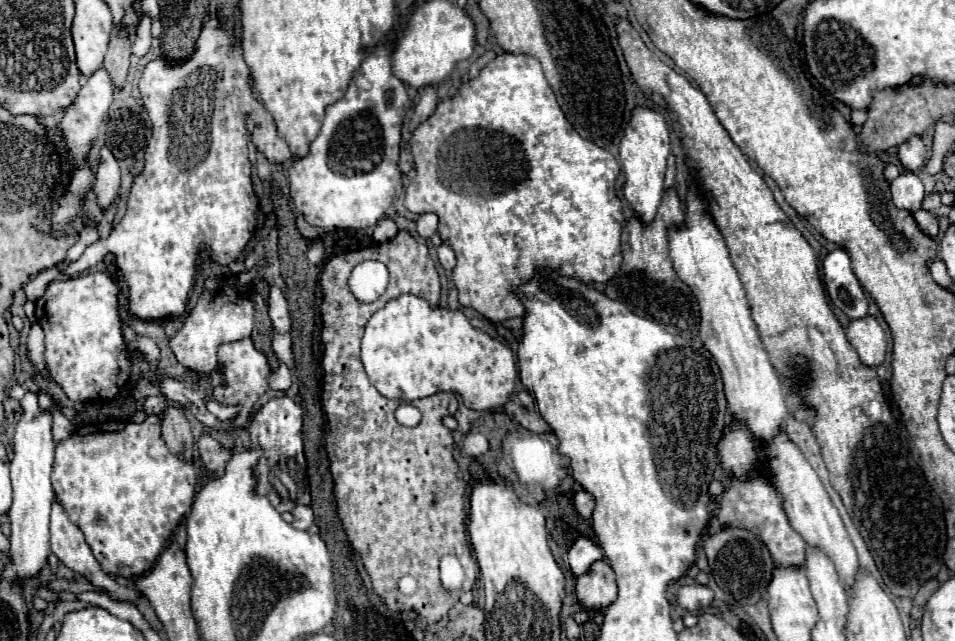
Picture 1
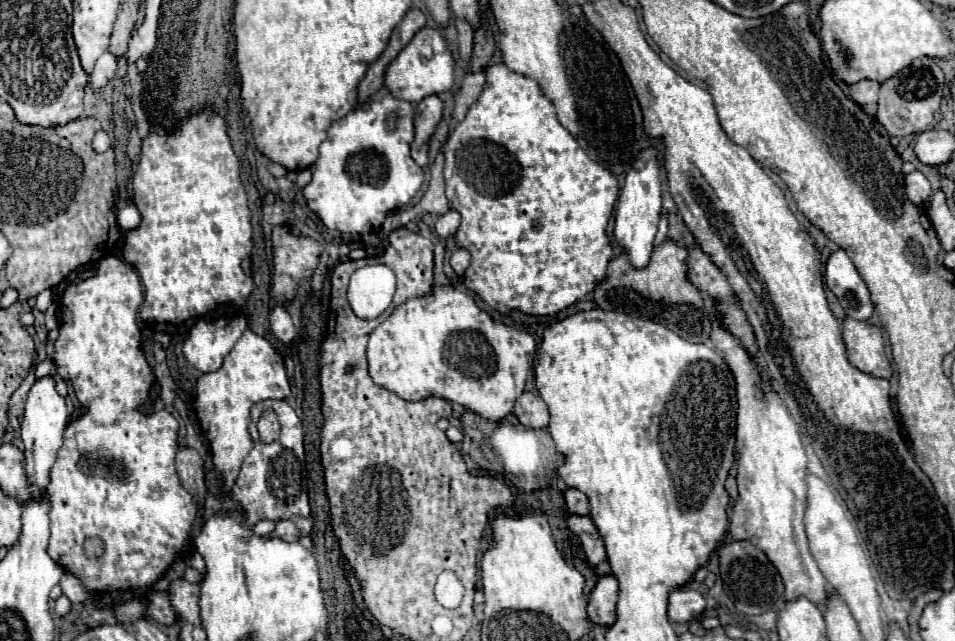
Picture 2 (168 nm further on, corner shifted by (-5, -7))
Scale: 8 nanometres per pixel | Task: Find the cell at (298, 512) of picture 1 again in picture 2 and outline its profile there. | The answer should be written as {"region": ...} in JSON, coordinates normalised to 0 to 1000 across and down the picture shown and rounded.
{"region":[[[303,810],[292,813],[290,822],[288,822],[288,828],[286,828],[284,835],[288,835],[288,832],[290,832],[294,841],[298,841],[298,844],[311,844],[311,841],[313,841],[313,828],[311,828],[309,816],[303,813]]]}

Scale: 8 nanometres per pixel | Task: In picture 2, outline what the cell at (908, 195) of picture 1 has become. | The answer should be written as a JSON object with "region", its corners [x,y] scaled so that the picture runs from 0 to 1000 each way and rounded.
{"region":[[[956,267],[948,276],[948,301],[952,304],[952,314],[960,323],[966,323],[969,314],[975,304],[975,289],[971,282],[971,276],[962,267]]]}

